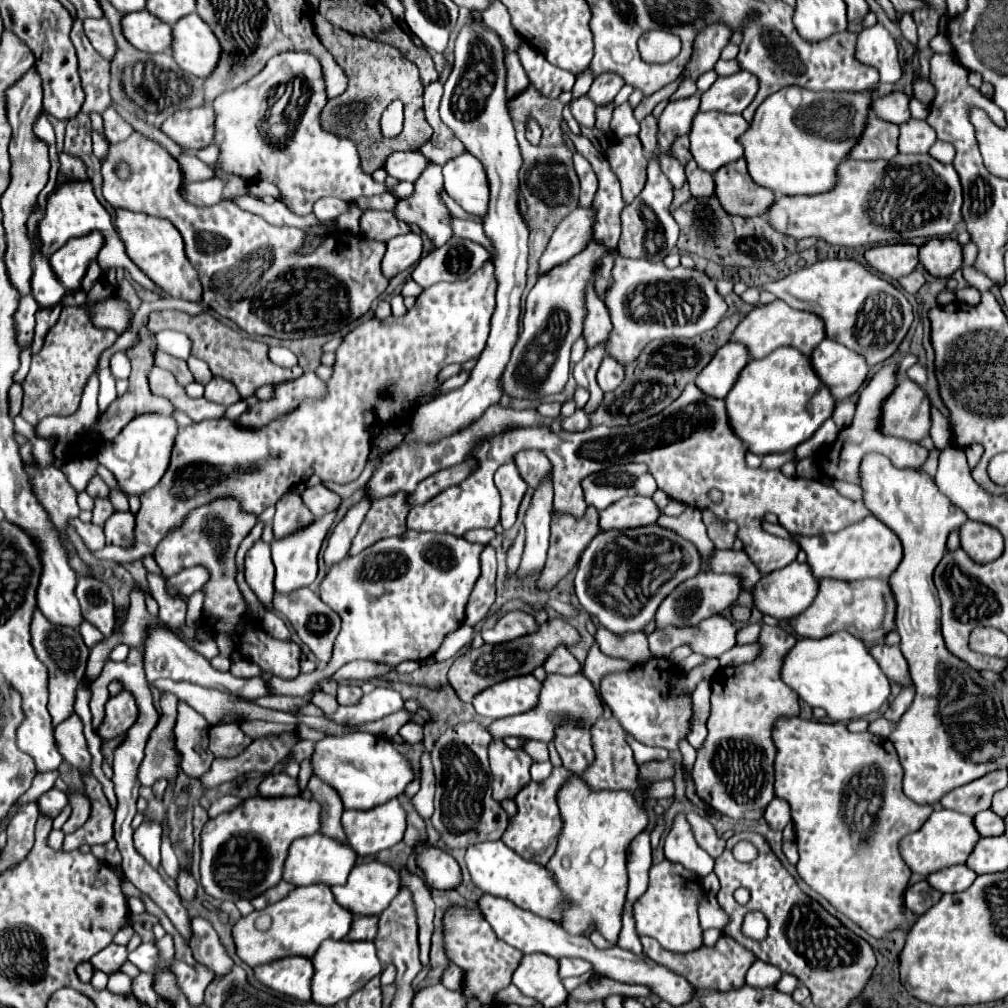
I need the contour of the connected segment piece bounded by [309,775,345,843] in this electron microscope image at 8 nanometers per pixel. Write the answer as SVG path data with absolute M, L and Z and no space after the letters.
M311 775L309 789L313 791L313 799L317 799L323 805L323 827L321 833L335 837L345 843L345 833L341 827L341 815L343 815L343 803L341 797L331 789L331 785L319 781L319 777Z

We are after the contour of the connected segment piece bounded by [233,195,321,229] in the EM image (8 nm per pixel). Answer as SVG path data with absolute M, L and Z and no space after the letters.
M245 195L245 197L237 197L233 199L241 209L247 209L259 217L263 217L267 223L273 223L273 225L293 225L293 227L299 227L299 229L307 229L311 227L313 223L321 223L315 215L305 215L305 217L297 217L293 215L283 203L275 201L275 203L263 203L261 199L255 199L251 195Z

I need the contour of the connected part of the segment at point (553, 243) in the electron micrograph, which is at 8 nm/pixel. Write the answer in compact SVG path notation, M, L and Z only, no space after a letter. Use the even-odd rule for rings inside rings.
M577 207L569 213L555 229L543 257L541 257L541 273L553 269L555 265L563 265L593 239L593 223L595 223L595 209Z

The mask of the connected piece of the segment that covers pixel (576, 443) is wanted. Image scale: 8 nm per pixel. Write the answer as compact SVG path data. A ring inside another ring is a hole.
M691 383L685 387L681 397L665 409L665 413L635 425L597 425L581 433L553 433L549 425L513 427L499 435L491 435L491 439L485 437L469 455L477 463L475 471L459 485L453 485L451 489L439 493L439 497L427 501L427 505L413 507L407 515L407 529L451 535L463 535L467 529L479 527L493 529L499 523L499 491L493 483L493 473L499 465L513 461L513 457L523 449L541 449L547 457L555 457L553 507L555 511L567 511L575 517L583 517L587 509L581 489L583 477L609 465L645 463L659 483L659 489L671 499L697 509L711 509L721 519L737 521L741 527L737 537L743 541L745 553L757 565L761 575L769 575L775 569L787 567L799 553L799 545L793 541L779 539L761 529L761 517L765 513L775 513L787 531L801 535L835 533L871 513L863 501L851 501L821 481L809 481L801 477L787 479L781 471L747 467L747 445L743 445L743 441L731 433L731 425L727 425L725 401L703 395L703 391ZM711 489L723 493L721 503L713 503L709 499Z

